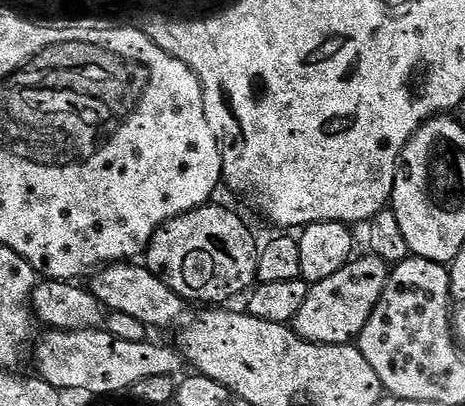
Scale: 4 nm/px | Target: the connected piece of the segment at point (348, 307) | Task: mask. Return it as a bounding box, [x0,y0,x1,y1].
[293,252,389,346]

